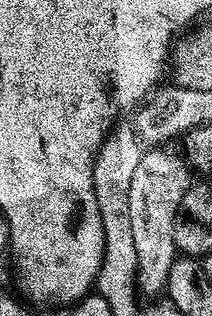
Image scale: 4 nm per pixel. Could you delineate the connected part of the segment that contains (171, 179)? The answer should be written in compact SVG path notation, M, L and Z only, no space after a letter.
M148 149L138 161L138 169L130 181L130 226L134 232L134 253L138 253L136 286L139 294L156 295L165 290L170 267L177 259L174 225L178 205L190 186L190 168L183 154L168 149Z

